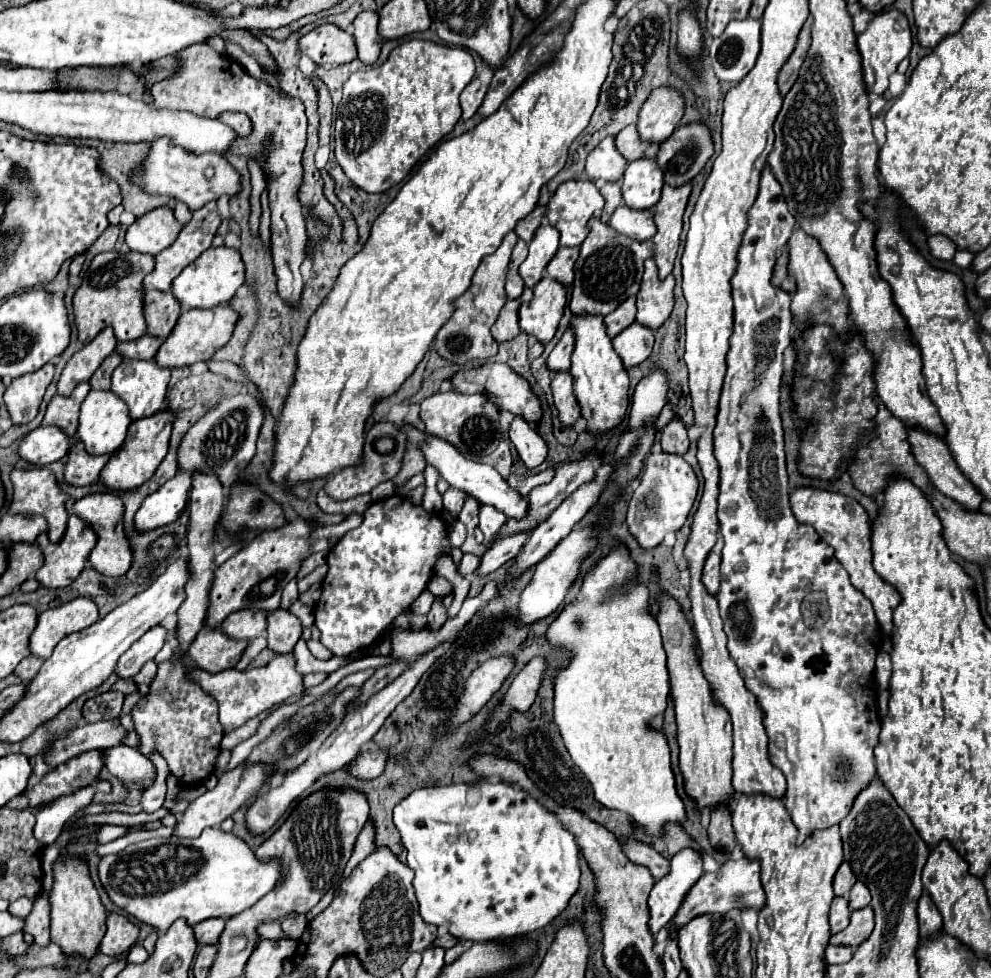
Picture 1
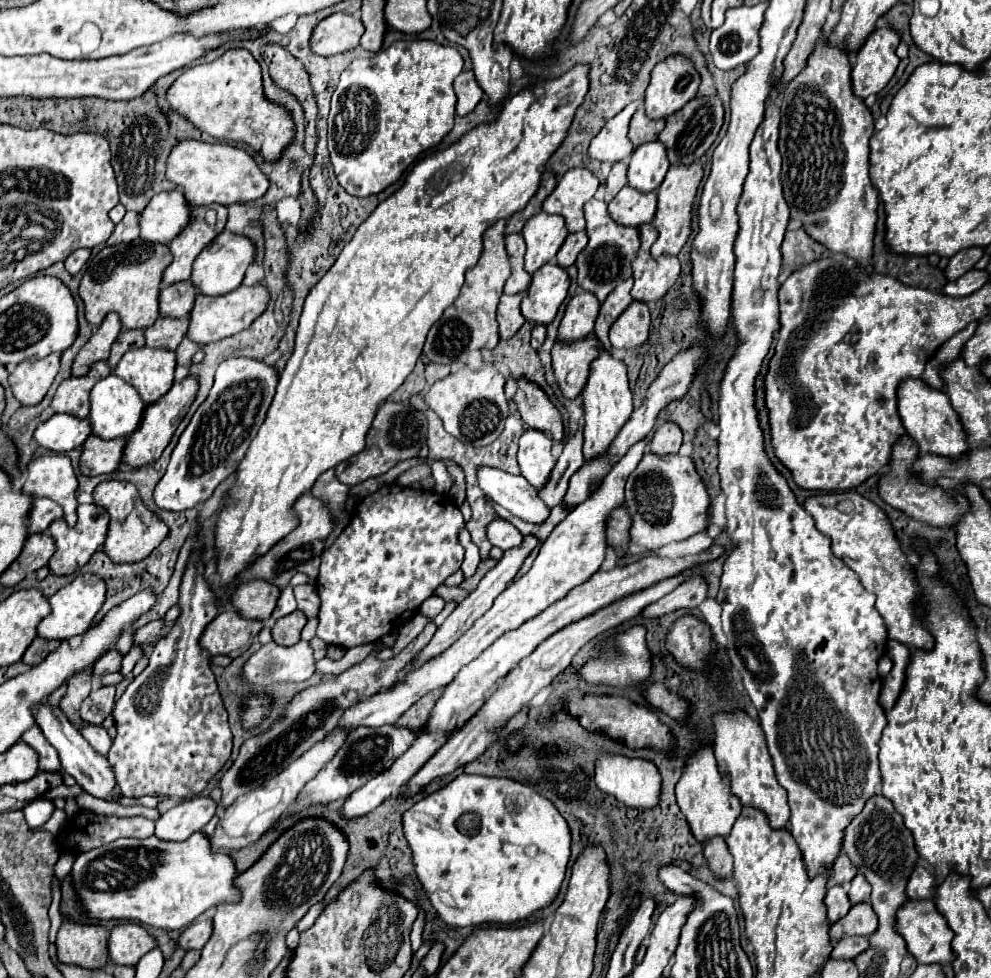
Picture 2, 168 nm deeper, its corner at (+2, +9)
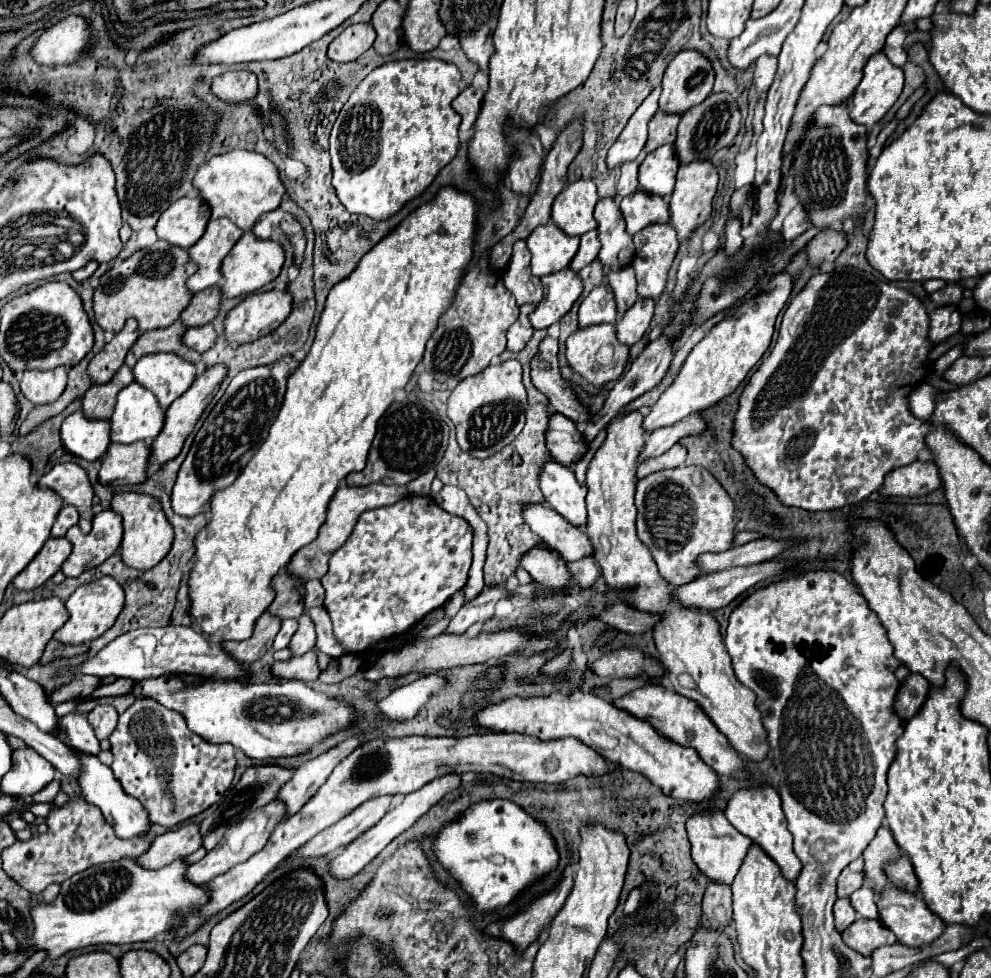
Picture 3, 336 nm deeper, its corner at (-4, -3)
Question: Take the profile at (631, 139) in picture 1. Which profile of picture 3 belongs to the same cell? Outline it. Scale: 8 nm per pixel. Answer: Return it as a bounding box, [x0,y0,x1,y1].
[644,110,680,152]

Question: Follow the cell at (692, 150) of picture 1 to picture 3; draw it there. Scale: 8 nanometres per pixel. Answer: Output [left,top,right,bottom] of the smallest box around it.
[674,92,740,164]

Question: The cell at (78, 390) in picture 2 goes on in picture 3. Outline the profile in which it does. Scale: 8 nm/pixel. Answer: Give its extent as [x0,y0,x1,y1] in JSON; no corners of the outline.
[82,366,134,420]

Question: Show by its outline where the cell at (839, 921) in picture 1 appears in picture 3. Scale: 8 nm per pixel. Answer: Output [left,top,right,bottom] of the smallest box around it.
[834,898,856,932]

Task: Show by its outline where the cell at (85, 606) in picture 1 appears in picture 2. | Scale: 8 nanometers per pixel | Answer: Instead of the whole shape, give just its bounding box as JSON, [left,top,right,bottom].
[38,574,106,640]

